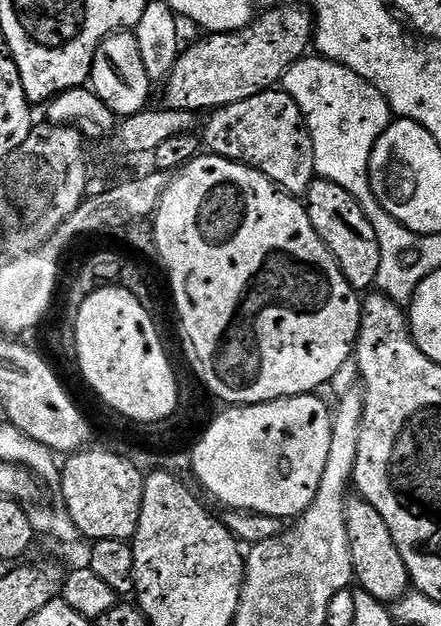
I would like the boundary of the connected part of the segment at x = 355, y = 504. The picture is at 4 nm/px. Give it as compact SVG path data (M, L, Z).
M352 495L344 505L344 522L355 584L379 601L399 601L409 592L410 582L406 563L402 563L402 555L390 535L390 527L386 527L386 519L382 519L382 515L378 515L378 511L374 511L374 507L370 507L363 497Z

